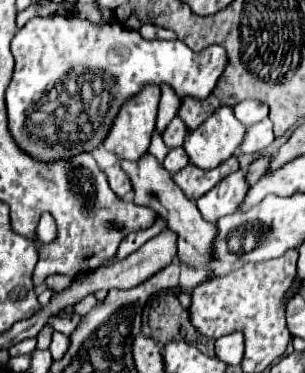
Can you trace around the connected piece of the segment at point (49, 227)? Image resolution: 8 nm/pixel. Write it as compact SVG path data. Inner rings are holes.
M43 214L39 228L37 228L37 238L41 242L51 242L51 238L55 238L55 220L51 218L51 214Z

